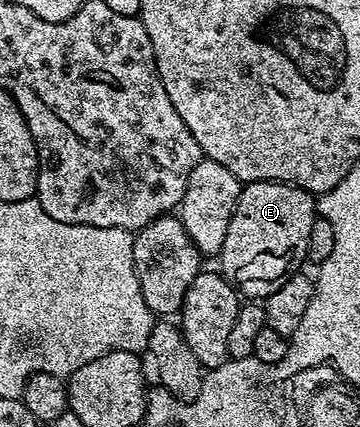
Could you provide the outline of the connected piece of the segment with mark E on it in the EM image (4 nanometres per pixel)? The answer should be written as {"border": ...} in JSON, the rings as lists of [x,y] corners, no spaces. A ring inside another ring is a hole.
{"border":[[[250,182],[247,183],[241,189],[240,199],[236,202],[236,211],[234,216],[230,220],[230,228],[226,228],[226,240],[222,244],[220,253],[218,255],[218,261],[220,261],[220,266],[218,266],[219,273],[223,274],[229,282],[235,284],[245,295],[249,294],[250,297],[256,298],[252,300],[263,300],[268,297],[268,295],[273,294],[276,291],[277,286],[280,285],[281,281],[293,272],[299,271],[301,269],[300,261],[303,263],[308,257],[308,241],[310,240],[310,230],[314,228],[314,224],[317,220],[316,213],[316,198],[309,194],[307,190],[298,188],[297,186],[290,186],[286,182]]]}

